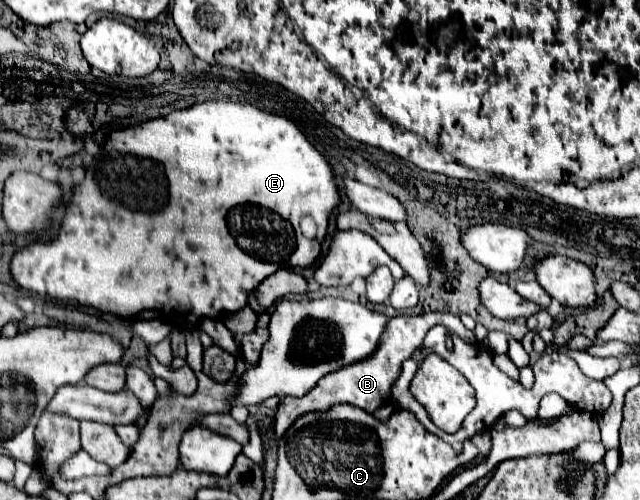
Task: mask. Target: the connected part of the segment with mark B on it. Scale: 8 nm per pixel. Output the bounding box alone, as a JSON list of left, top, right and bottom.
[274,312,476,434]

